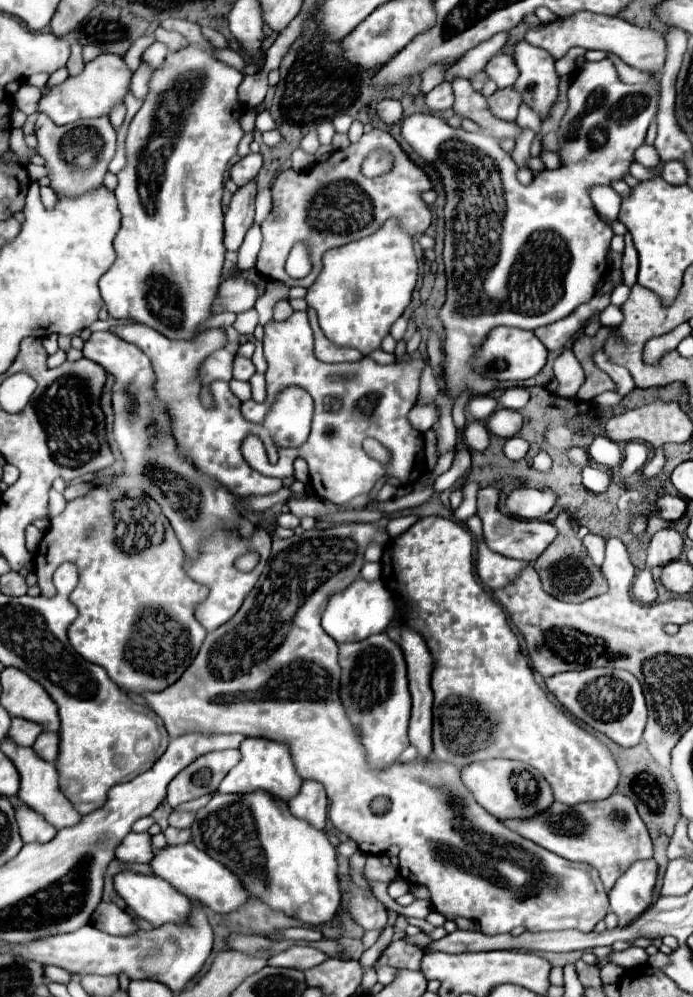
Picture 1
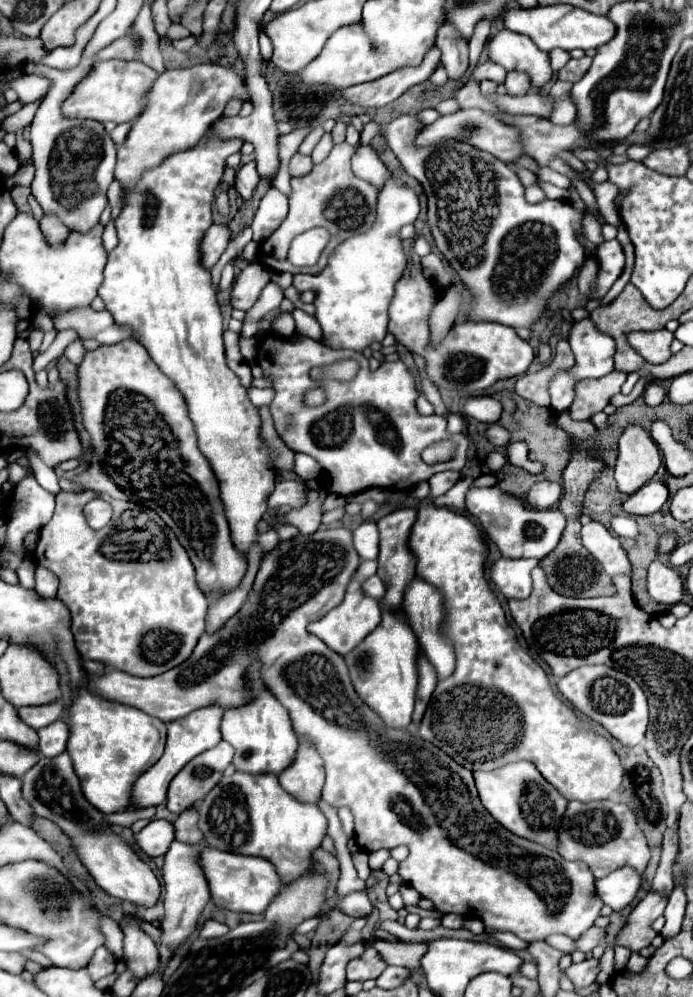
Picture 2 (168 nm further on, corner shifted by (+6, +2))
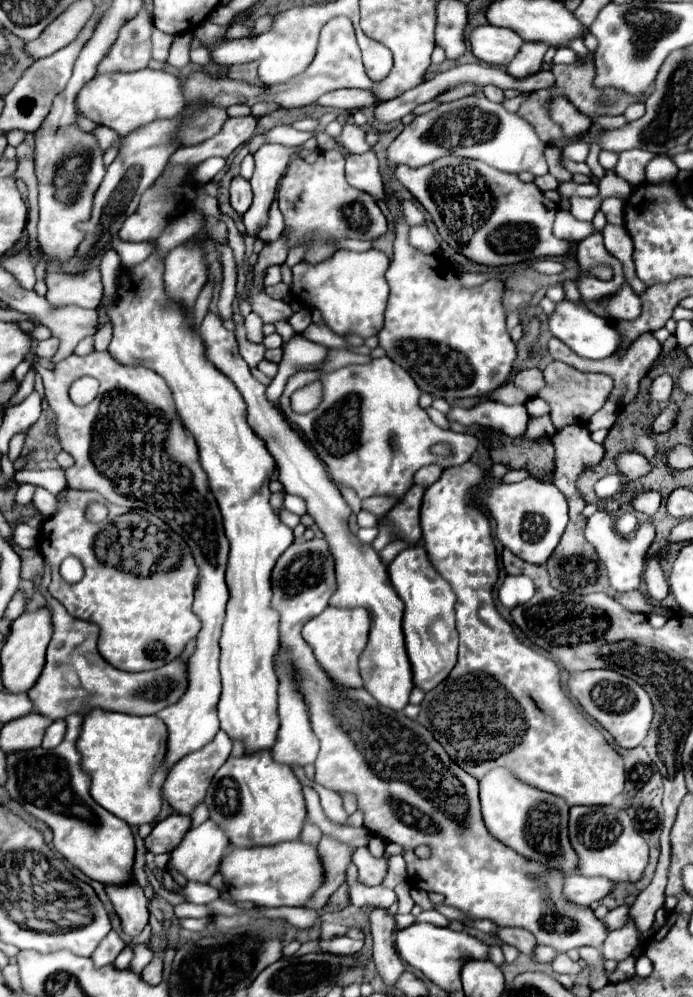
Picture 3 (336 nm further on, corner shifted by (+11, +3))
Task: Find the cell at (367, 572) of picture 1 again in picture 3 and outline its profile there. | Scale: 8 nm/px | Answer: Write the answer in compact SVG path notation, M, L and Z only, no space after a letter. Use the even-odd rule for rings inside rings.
M208 311L200 324L200 334L206 342L208 358L212 360L212 364L218 370L222 370L226 376L230 376L230 380L242 392L248 404L250 426L268 444L268 450L278 462L278 472L280 472L280 482L284 484L284 492L304 498L308 504L308 514L316 520L320 530L326 534L326 540L332 548L332 556L336 560L336 580L338 580L338 590L332 596L330 604L348 606L348 608L362 606L362 608L368 608L372 616L370 638L364 652L360 654L360 676L364 680L364 688L372 694L372 698L380 706L386 706L394 712L402 712L404 706L408 704L408 696L414 684L412 684L412 666L408 664L408 656L404 648L404 634L400 628L404 604L396 596L396 590L388 580L386 566L382 564L380 556L372 550L372 546L362 544L354 534L348 532L348 516L352 514L350 506L340 496L336 484L330 480L324 464L320 462L314 450L308 446L300 433L284 420L282 412L266 400L264 396L266 386L252 378L248 364L238 352L236 336L222 326L220 316Z

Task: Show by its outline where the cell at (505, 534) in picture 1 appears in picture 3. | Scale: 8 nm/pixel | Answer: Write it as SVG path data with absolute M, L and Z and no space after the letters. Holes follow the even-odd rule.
M526 478L518 484L482 488L476 500L494 518L496 538L504 548L510 548L516 556L520 556L526 562L546 564L568 522L566 500L554 484Z

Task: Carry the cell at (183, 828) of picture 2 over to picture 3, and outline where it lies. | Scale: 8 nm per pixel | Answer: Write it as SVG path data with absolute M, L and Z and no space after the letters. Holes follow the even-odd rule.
M200 802L200 804L192 810L190 818L192 818L192 828L200 826L202 822L206 822L206 820L208 820L208 808L206 808L206 804L204 804L204 802Z

